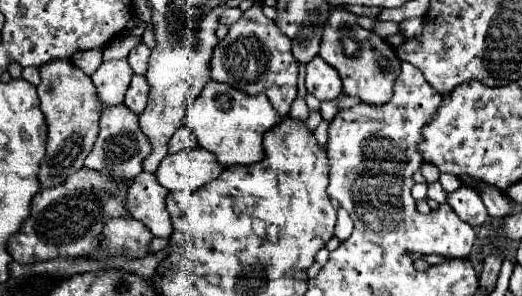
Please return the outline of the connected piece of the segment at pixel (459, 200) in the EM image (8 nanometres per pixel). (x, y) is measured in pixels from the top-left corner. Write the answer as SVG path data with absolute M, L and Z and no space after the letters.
M462 184L456 192L448 194L448 204L458 214L458 218L468 222L470 226L482 226L484 220L488 218L486 206L480 200L478 192L466 184Z

